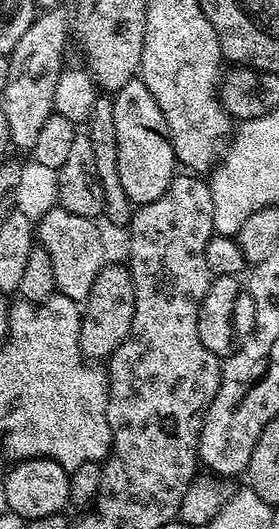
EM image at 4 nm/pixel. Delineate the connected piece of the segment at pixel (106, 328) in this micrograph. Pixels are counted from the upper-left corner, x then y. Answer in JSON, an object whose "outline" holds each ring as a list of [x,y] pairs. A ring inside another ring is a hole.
{"outline":[[[105,263],[104,269],[94,278],[90,294],[82,301],[80,313],[80,349],[85,358],[92,362],[104,362],[130,334],[134,322],[134,290],[132,273],[123,263]]]}

